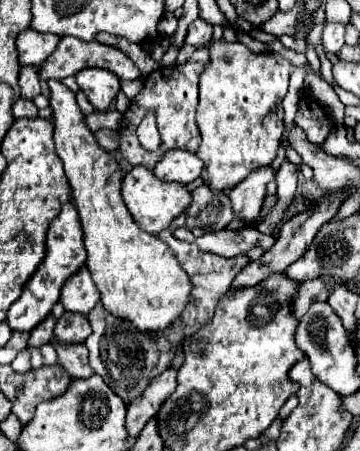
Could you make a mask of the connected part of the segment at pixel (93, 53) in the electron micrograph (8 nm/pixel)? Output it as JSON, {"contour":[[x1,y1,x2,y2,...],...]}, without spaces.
{"contour":[[62,37,60,43,56,45,54,53,42,63,40,67,40,79,42,81,50,81,50,79,64,79,64,77,70,77,70,75,76,75,78,71,82,69,88,69,88,67,100,67,100,69,108,69,112,73,116,73,120,79,138,79,142,77,138,73,138,67,128,59,128,55,124,55,120,49,114,49,110,45,102,45,98,41,82,41,82,39,74,39,74,37]]}

